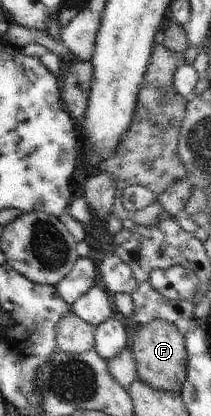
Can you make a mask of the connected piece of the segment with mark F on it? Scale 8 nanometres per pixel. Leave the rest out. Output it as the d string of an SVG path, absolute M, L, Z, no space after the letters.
M160 318L141 326L137 334L131 349L135 357L137 377L157 390L180 394L186 377L185 335L180 333L175 324Z

